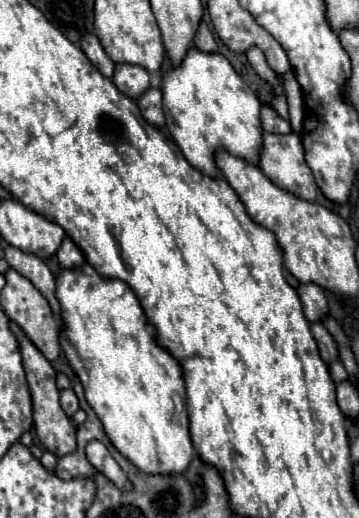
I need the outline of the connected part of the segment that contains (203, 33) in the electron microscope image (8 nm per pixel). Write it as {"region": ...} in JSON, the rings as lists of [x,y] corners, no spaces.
{"region":[[[204,21],[200,23],[200,29],[198,29],[198,33],[196,33],[194,47],[200,49],[200,51],[204,51],[204,53],[218,53],[216,41],[214,41],[214,37],[212,37],[212,33],[210,33],[210,29],[206,27]]]}

